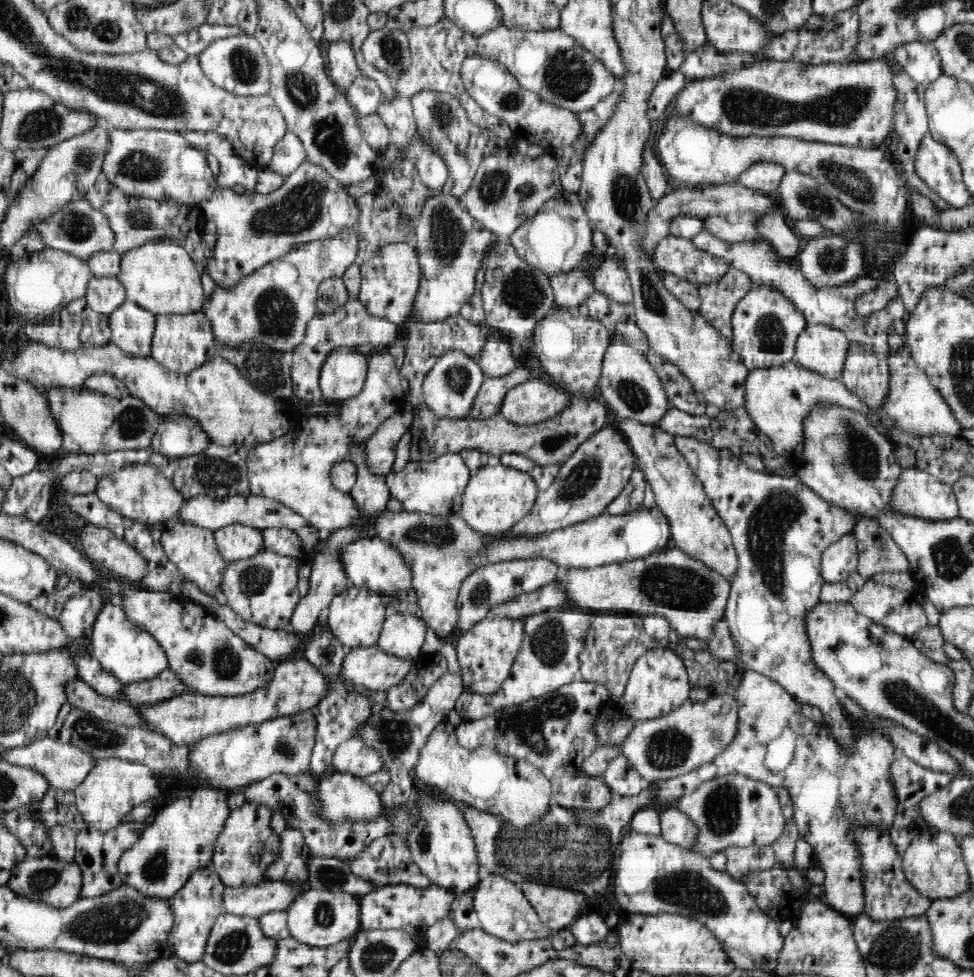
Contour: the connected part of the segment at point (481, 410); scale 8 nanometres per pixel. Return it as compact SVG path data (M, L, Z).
M516 368L506 376L486 378L476 396L470 418L486 418L499 414L509 392L530 380L531 376L530 369Z

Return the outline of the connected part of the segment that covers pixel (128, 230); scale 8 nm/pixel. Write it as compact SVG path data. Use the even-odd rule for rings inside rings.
M118 187L112 188L104 198L106 200L100 206L99 211L106 215L111 231L114 233L114 249L116 252L122 255L149 242L174 241L188 251L188 254L196 263L196 268L199 270L202 268L205 258L199 234L204 230L206 218L199 205L135 197L127 195Z

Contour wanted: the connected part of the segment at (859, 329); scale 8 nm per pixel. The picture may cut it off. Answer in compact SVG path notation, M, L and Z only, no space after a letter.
M704 229L700 234L693 236L694 243L698 248L712 253L714 256L722 257L727 264L734 269L740 269L748 273L755 286L770 286L772 289L781 292L791 304L793 304L805 316L807 323L825 324L833 326L836 330L843 332L850 341L858 341L864 345L870 345L876 356L886 361L888 356L888 336L894 332L894 322L906 319L904 302L900 299L892 300L886 308L878 312L859 316L855 311L856 296L872 290L876 286L876 279L866 276L852 281L850 284L841 287L816 288L800 271L800 265L794 264L792 258L780 256L768 241L724 241L720 237L714 237L710 231Z

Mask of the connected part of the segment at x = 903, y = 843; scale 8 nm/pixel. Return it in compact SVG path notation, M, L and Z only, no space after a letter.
M896 750L889 768L889 779L890 782L893 782L897 807L893 823L889 828L889 833L892 844L896 846L900 857L903 858L904 852L910 847L914 838L930 829L928 823L924 821L920 809L918 809L920 802L922 802L926 796L934 794L936 790L948 786L955 777L956 776L952 775L952 773L924 768L916 764L913 760L910 760L902 751Z

